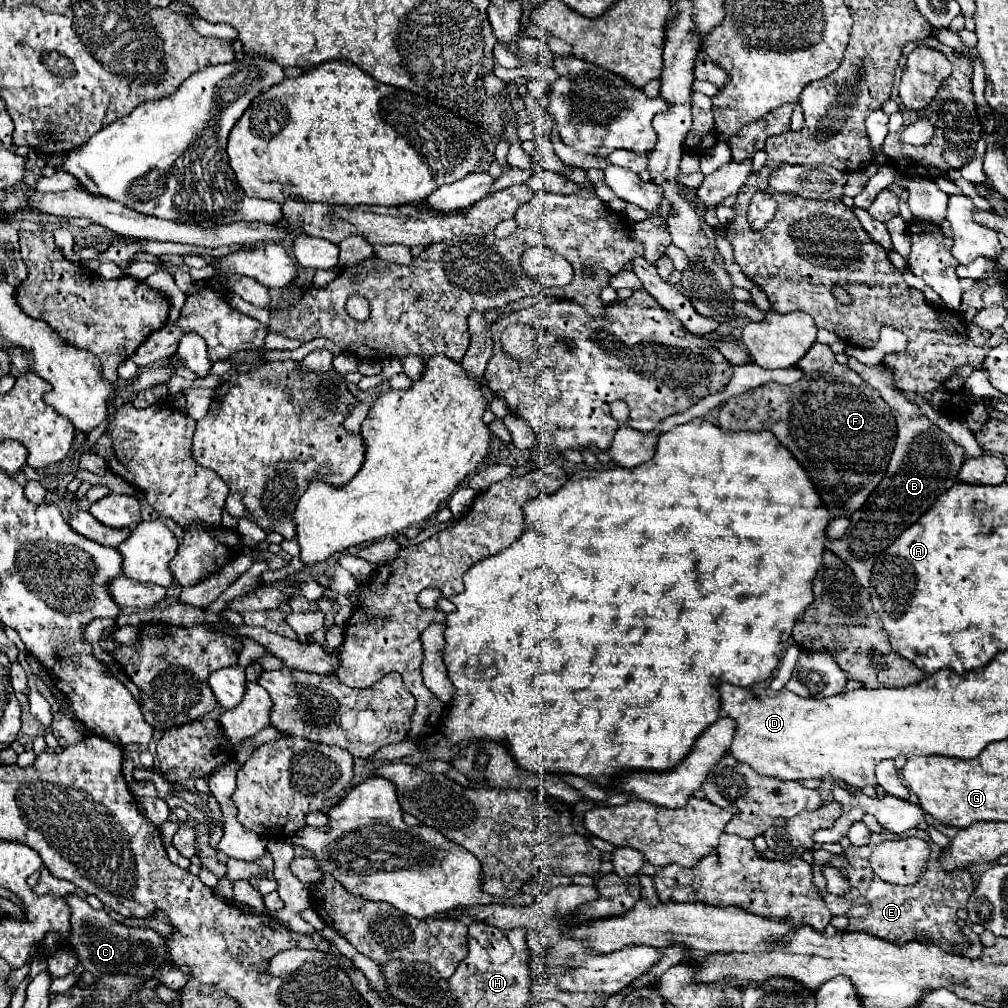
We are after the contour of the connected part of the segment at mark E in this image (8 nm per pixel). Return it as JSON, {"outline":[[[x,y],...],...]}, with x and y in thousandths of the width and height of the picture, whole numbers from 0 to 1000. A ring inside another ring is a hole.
{"outline":[[[906,821],[892,827],[892,829],[882,827],[882,825],[878,825],[878,827],[865,826],[863,834],[864,837],[858,839],[858,841],[844,839],[842,843],[838,843],[838,847],[836,847],[838,855],[828,855],[828,849],[822,847],[820,843],[809,843],[807,845],[807,851],[809,851],[807,875],[816,885],[818,897],[824,903],[824,907],[826,909],[840,909],[844,899],[858,897],[858,899],[864,901],[864,907],[858,909],[858,911],[842,911],[842,923],[860,925],[864,929],[876,931],[876,933],[886,935],[886,937],[898,937],[898,935],[904,935],[904,933],[912,933],[912,935],[920,935],[920,937],[930,937],[932,940],[936,940],[939,944],[943,944],[945,938],[961,938],[959,931],[953,927],[953,923],[949,919],[949,903],[957,901],[957,895],[959,895],[961,887],[965,885],[965,871],[963,871],[963,867],[957,861],[947,863],[947,865],[934,863],[931,854],[934,841],[923,832],[919,823]],[[901,830],[911,830],[922,837],[924,847],[920,860],[912,874],[908,877],[902,879],[880,877],[864,863],[862,847],[864,847],[866,839],[870,836]],[[822,857],[832,861],[834,867],[842,873],[844,881],[840,883],[840,887],[828,889],[828,887],[820,887],[818,885],[816,859],[822,859]]]}

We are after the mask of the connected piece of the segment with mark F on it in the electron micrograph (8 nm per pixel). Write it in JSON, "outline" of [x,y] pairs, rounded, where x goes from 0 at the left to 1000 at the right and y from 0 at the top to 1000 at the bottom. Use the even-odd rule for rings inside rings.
{"outline":[[[809,339],[795,355],[797,375],[785,383],[753,383],[721,397],[711,415],[715,427],[763,427],[801,466],[824,514],[842,512],[856,502],[874,478],[886,442],[888,413],[880,399],[842,363],[830,361],[822,343]]]}

